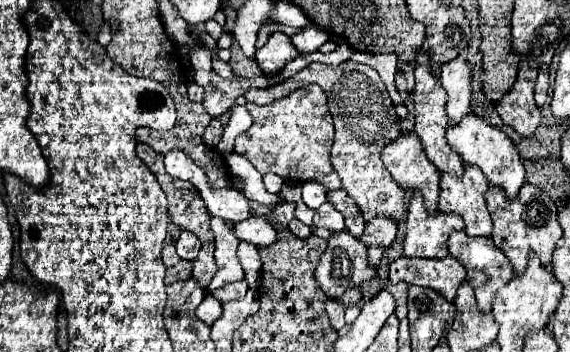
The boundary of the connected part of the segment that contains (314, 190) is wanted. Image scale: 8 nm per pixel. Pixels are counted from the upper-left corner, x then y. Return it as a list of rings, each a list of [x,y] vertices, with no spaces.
[[[309,180],[309,182],[303,184],[303,202],[309,208],[317,210],[325,200],[327,200],[327,190],[325,190],[325,186],[321,182]]]

